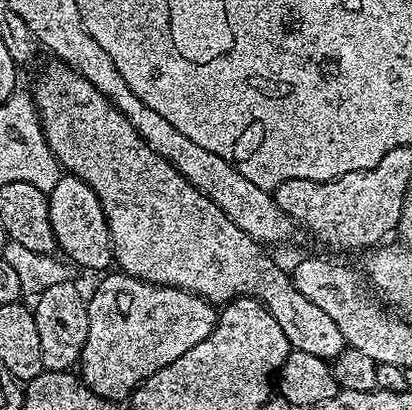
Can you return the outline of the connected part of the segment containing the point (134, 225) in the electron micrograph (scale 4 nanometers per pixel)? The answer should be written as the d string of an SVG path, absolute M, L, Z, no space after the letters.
M51 61L47 68L39 75L39 80L35 83L35 91L33 90L33 98L35 101L35 110L39 117L39 123L43 126L45 133L45 141L49 145L49 149L54 153L55 159L59 162L60 168L64 172L76 175L81 181L85 181L85 185L89 185L93 189L93 193L97 193L97 197L101 201L101 205L105 209L105 217L109 225L109 233L111 234L111 246L113 248L113 259L117 264L118 270L125 275L132 275L146 283L155 283L158 287L176 287L181 291L188 291L193 295L200 295L201 298L207 300L212 305L226 305L232 299L256 299L265 309L269 309L269 313L273 313L273 321L277 321L277 325L281 325L281 329L285 333L285 337L290 341L294 350L301 353L313 353L313 357L321 357L328 361L334 361L342 354L345 344L341 337L341 329L337 329L335 324L318 305L313 305L313 301L309 301L309 297L301 297L301 293L297 293L297 289L293 285L290 274L286 270L282 271L269 256L266 255L264 244L259 243L253 237L249 237L249 233L245 233L245 229L239 229L225 215L220 207L213 201L209 201L209 197L205 197L198 189L194 187L186 179L178 169L173 166L165 157L158 155L145 139L141 137L141 133L129 121L129 117L125 117L125 113L121 113L118 105L109 97L105 97L105 93L101 93L99 87L94 87L90 79L84 77L81 73L77 73L73 68L60 61Z

